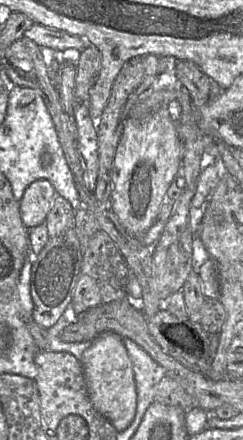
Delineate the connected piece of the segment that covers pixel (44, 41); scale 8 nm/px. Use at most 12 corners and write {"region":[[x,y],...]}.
{"region":[[33,23],[24,36],[42,49],[81,51],[77,35]]}

